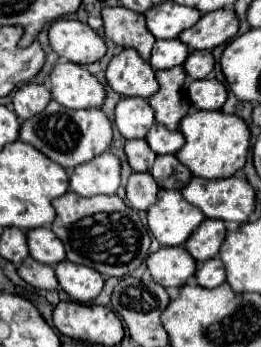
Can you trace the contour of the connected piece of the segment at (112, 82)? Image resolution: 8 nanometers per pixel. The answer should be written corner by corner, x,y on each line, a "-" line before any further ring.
122,49
112,57
106,69
106,81
122,97
152,97
158,89
152,67
134,51

